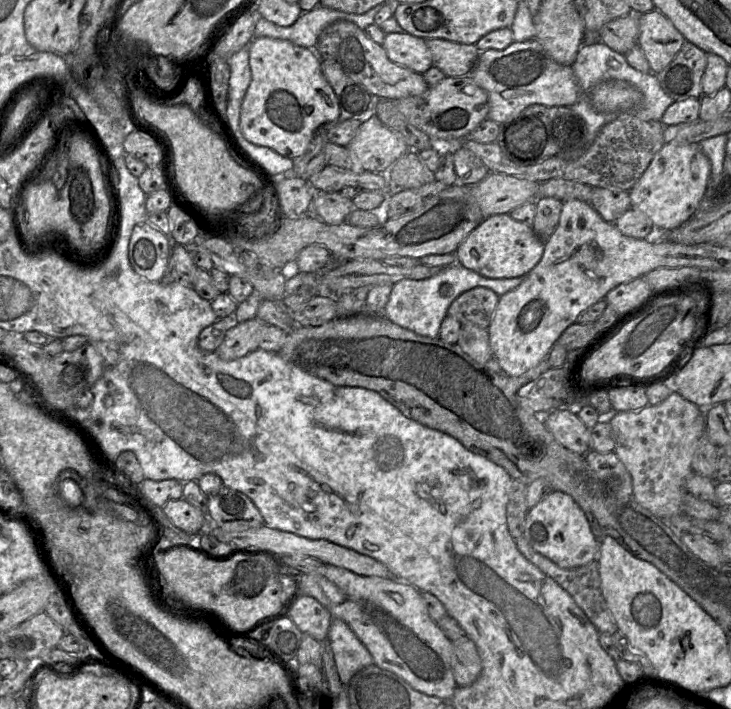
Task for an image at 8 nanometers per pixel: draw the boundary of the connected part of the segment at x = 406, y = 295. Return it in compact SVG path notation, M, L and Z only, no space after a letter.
M456 254L427 255L418 259L426 266L448 266L438 274L426 279L401 279L392 286L389 300L383 310L383 316L394 324L410 330L420 336L437 338L441 323L448 313L451 303L463 292L474 287L486 287L493 290L499 297L517 288L524 276L514 278L487 278L461 264L456 264Z

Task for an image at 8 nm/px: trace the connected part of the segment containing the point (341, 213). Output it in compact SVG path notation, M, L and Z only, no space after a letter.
M316 192L310 213L327 224L341 224L347 221L353 209L352 199L339 192Z

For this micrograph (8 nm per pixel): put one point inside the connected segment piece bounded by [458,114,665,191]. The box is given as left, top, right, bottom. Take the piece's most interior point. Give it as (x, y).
(623, 148)

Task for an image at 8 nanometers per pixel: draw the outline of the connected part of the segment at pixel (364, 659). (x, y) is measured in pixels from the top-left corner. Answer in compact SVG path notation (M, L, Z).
M333 619L327 641L333 652L340 680L345 685L349 684L358 671L374 663L368 649L342 620Z

